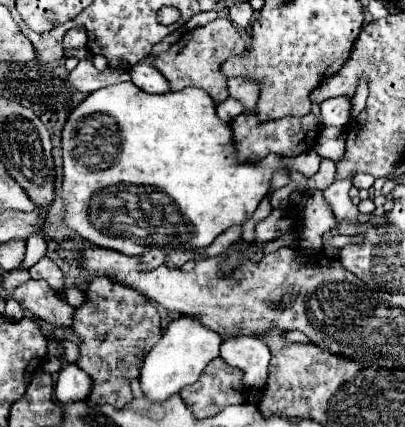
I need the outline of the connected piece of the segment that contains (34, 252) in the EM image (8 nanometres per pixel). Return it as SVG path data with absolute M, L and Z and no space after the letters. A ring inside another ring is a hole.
M36 231L27 239L27 255L23 259L23 263L19 265L19 269L29 269L31 265L35 265L47 251L47 242L42 238L40 231Z

